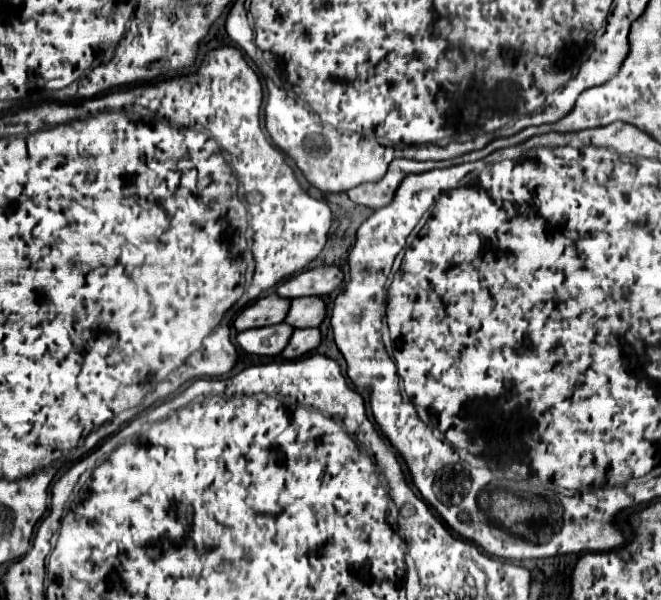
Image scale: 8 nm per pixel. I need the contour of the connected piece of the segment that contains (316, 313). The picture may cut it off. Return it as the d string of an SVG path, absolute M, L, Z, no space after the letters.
M298 297L292 299L290 311L286 315L286 323L292 327L320 327L326 317L326 303L322 297Z

